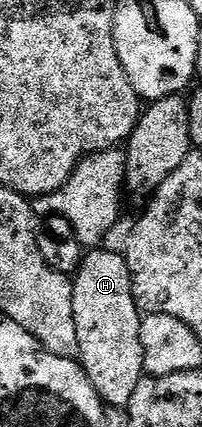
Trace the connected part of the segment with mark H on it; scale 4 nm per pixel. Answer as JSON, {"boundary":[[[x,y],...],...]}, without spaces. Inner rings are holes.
{"boundary":[[[89,249],[74,275],[72,299],[74,324],[78,328],[78,361],[101,402],[112,408],[126,408],[130,396],[134,396],[134,388],[146,376],[140,339],[142,312],[132,295],[132,273],[127,257],[106,249]]]}

